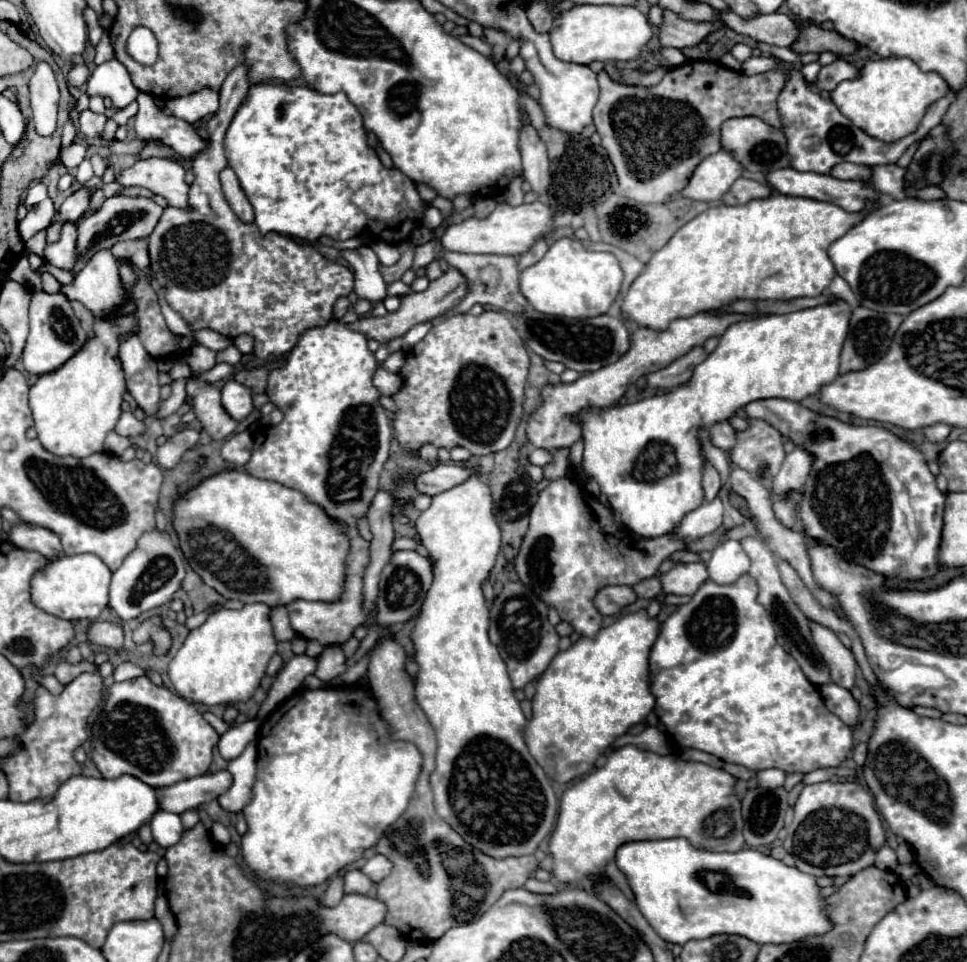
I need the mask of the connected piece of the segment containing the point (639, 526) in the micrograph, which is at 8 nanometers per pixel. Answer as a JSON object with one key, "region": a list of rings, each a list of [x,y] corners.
{"region":[[[846,301],[820,305],[788,315],[768,315],[728,327],[718,347],[702,361],[688,383],[648,399],[632,401],[624,407],[592,409],[580,415],[584,439],[584,471],[596,479],[610,507],[620,515],[624,527],[640,537],[660,537],[674,531],[684,515],[698,509],[704,499],[702,489],[702,441],[700,429],[728,421],[738,409],[756,399],[788,399],[802,401],[838,377],[840,351],[848,333],[850,305]]]}

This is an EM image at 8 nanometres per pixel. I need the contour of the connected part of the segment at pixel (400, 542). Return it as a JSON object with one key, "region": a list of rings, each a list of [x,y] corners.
{"region":[[[396,537],[394,543],[392,543],[392,551],[402,551],[402,549],[412,549],[412,551],[418,551],[418,553],[422,553],[422,555],[428,555],[426,549],[424,549],[418,541],[406,539],[406,537]]]}

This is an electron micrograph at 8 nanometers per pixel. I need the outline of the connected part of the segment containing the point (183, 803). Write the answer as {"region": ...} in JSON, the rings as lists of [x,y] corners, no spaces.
{"region":[[[226,769],[218,773],[206,773],[200,777],[184,779],[176,785],[158,789],[160,809],[172,813],[184,813],[218,799],[230,787],[232,787],[232,775]]]}

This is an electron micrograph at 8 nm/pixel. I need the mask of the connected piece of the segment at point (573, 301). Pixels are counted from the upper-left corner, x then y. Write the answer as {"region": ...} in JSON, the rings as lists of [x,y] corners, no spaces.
{"region":[[[558,239],[536,265],[520,273],[520,291],[540,313],[560,317],[596,317],[610,309],[616,293],[620,293],[622,279],[624,273],[612,253],[590,251],[576,239]]]}

